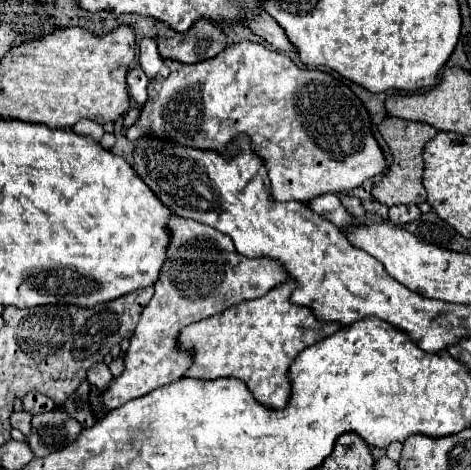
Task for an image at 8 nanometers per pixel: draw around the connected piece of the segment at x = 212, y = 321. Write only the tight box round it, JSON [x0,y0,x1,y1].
[179,280,341,410]

